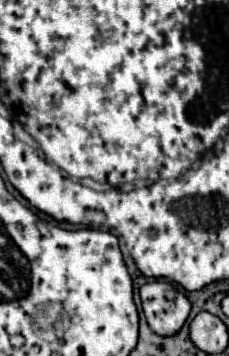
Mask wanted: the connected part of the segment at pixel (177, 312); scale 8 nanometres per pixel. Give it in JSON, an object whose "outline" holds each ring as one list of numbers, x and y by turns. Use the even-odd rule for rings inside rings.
{"outline":[[147,282,139,288,139,296,145,318,159,336,177,332,191,312,191,302,169,282]]}

